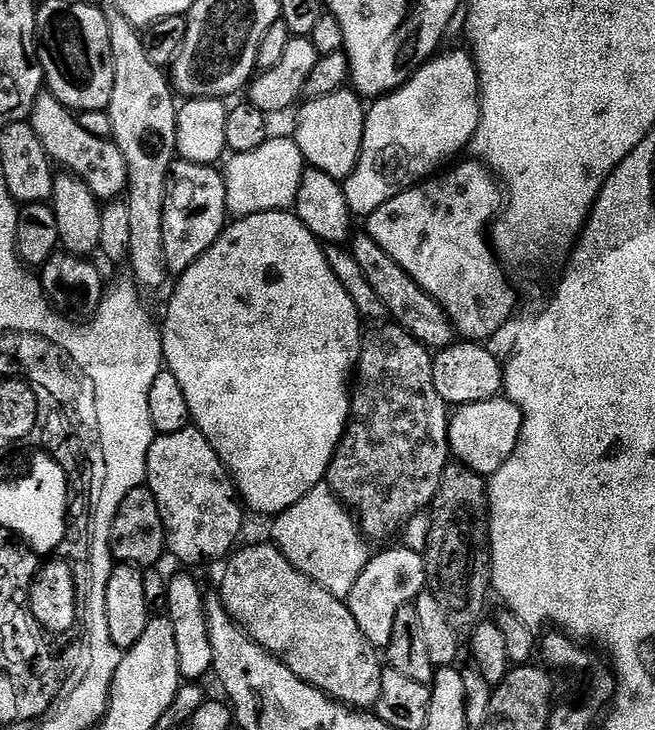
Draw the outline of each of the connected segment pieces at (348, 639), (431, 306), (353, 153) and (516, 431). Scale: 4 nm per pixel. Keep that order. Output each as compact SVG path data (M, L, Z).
M265 542L265 544L252 544L249 548L242 548L231 553L230 559L227 561L227 564L229 563L228 569L224 572L224 581L221 582L220 589L218 589L220 601L224 604L224 608L228 613L241 624L244 631L251 636L255 644L262 645L269 654L278 657L291 672L298 674L298 678L302 678L310 686L314 686L317 690L324 692L325 695L332 697L334 700L339 700L342 704L347 704L353 710L368 710L376 705L378 694L380 693L382 656L377 648L366 638L366 634L362 634L362 630L358 630L358 622L354 622L354 614L350 614L347 603L334 598L334 594L330 594L330 590L318 586L318 582L314 582L306 574L302 574L294 566L290 566L290 562L276 549L275 544Z
M362 264L362 270L370 286L377 292L378 298L386 306L389 317L406 329L414 338L418 338L429 350L437 352L453 344L456 338L455 328L441 306L398 264Z
M341 90L325 96L314 96L304 102L308 104L301 103L295 113L294 139L298 150L302 150L305 165L322 170L322 174L330 174L330 178L341 182L347 180L356 169L362 150L366 104L355 95L359 96L355 91Z
M505 396L488 401L465 404L449 419L448 444L451 455L480 476L490 478L504 464L504 460L517 448L524 429L524 415L514 402Z

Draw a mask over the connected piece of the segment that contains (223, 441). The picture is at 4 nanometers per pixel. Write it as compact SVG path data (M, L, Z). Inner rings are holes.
M291 211L282 212L263 212L262 214L250 214L233 219L231 223L224 229L224 233L216 239L210 246L210 250L206 250L206 254L202 254L195 260L185 272L179 273L176 284L176 293L172 296L172 301L168 304L168 317L162 323L162 339L164 341L164 364L167 371L174 374L174 378L178 378L182 390L186 394L186 402L190 405L190 414L192 415L191 423L202 434L206 434L206 438L210 442L210 446L214 446L214 450L218 454L218 458L224 464L225 468L232 476L232 480L236 484L236 491L240 494L240 499L249 509L253 508L256 512L261 512L267 518L275 518L280 512L285 512L290 506L294 506L294 502L298 502L298 498L302 498L310 490L314 490L318 485L325 483L328 475L328 467L336 453L336 447L339 446L341 438L344 437L344 429L348 427L348 411L352 408L352 398L350 395L350 377L354 372L354 362L360 358L360 342L362 339L362 321L358 310L354 306L354 302L350 302L350 294L346 294L346 290L342 290L342 282L338 282L338 278L334 278L334 270L330 270L330 266L324 257L324 248L314 234L310 234L310 230L306 230L306 226L302 226L302 222Z

